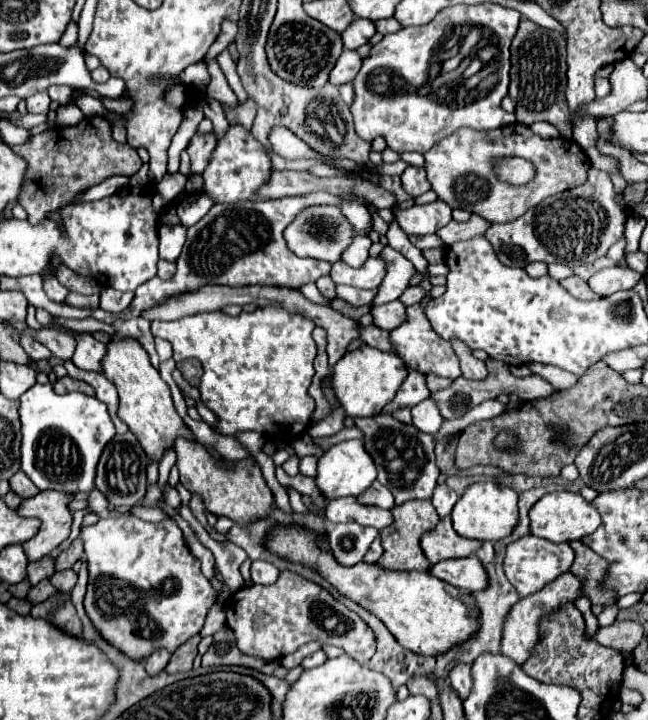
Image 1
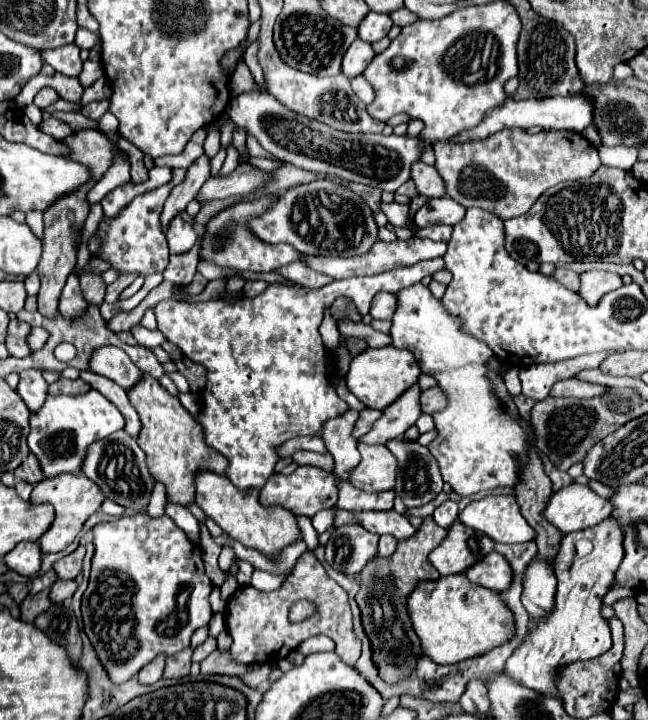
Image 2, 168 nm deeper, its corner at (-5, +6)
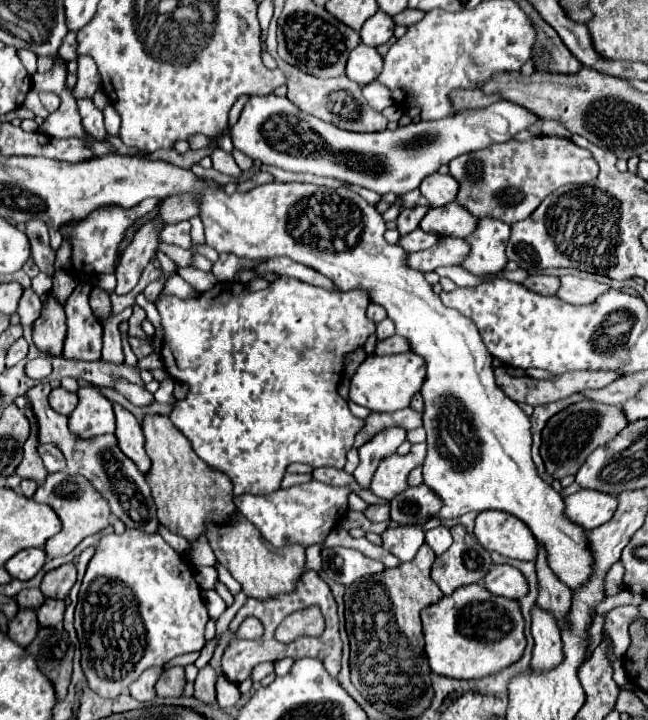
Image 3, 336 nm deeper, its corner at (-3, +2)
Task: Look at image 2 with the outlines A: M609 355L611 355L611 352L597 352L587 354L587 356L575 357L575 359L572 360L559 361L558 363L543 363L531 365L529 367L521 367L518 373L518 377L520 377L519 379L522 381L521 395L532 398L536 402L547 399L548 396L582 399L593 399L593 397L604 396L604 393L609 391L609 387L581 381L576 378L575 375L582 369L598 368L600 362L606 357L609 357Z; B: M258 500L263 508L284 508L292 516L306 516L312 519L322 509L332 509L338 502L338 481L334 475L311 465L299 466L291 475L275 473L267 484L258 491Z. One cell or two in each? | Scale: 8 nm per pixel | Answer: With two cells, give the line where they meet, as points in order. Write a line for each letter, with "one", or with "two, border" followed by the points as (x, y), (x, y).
A: two, border (574, 376), (558, 380), (551, 387), (549, 395)
B: one

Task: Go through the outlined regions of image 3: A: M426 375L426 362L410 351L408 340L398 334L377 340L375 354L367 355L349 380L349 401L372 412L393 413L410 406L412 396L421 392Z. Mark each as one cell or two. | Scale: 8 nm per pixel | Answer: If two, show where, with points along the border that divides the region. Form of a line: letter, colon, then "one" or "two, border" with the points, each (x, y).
A: two, border (409, 351), (405, 350), (384, 355), (375, 354)

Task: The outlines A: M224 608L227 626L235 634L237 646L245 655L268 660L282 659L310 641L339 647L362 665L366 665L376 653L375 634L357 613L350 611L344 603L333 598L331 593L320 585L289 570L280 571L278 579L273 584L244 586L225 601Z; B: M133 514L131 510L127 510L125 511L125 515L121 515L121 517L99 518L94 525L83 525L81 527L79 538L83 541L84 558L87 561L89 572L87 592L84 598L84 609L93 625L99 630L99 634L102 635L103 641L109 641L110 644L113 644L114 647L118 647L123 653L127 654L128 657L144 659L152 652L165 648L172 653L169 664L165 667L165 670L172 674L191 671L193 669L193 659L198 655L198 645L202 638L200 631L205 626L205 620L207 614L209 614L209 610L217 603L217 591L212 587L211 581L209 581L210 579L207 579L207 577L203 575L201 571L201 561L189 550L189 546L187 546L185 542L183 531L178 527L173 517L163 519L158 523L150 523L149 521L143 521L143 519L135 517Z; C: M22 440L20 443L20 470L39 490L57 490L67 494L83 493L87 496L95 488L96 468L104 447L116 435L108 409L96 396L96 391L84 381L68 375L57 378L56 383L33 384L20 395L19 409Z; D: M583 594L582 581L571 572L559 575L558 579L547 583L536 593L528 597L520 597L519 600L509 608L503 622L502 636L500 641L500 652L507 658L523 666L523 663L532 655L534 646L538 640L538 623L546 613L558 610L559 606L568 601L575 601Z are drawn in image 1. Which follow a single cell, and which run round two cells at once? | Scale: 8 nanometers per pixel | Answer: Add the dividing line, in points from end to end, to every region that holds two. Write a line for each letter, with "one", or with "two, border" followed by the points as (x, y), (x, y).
A: one
B: two, border (199, 634), (193, 634), (172, 654)
C: two, border (54, 385), (53, 389), (58, 393), (80, 391), (95, 396)
D: one

